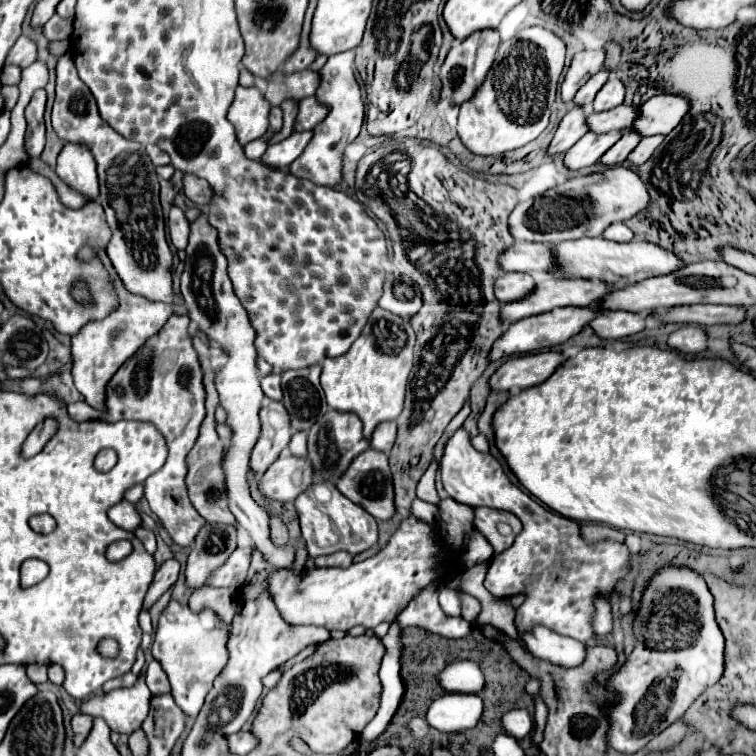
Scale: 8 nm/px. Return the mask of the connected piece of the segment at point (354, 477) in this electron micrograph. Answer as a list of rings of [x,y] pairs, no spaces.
[[[364,450],[360,456],[354,458],[354,464],[350,466],[350,472],[338,480],[338,490],[350,498],[354,504],[362,506],[366,512],[370,512],[378,522],[390,520],[396,514],[396,504],[394,504],[394,484],[392,484],[392,470],[388,456],[378,450]]]

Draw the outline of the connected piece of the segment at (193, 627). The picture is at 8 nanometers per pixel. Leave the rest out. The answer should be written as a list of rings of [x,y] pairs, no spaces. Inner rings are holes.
[[[170,602],[160,616],[152,644],[152,654],[168,674],[174,702],[182,708],[182,712],[188,718],[198,716],[204,704],[204,696],[210,690],[210,684],[226,666],[228,660],[226,640],[228,640],[228,626],[210,610],[204,610],[202,614],[194,614],[190,612],[188,606]]]

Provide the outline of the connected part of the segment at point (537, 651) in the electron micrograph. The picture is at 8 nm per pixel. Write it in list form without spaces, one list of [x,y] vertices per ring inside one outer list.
[[[532,628],[530,634],[520,634],[530,654],[560,668],[576,668],[586,660],[586,644],[568,636],[550,632],[548,628]]]

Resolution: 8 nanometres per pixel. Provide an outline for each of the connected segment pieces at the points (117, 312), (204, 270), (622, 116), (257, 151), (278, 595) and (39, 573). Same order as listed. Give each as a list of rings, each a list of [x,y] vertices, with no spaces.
[[[84,244],[78,250],[78,260],[82,262],[90,262],[94,258],[98,258],[104,268],[108,270],[108,276],[112,280],[112,288],[116,292],[118,298],[118,306],[102,320],[90,320],[88,324],[84,324],[80,328],[78,334],[72,336],[72,376],[74,376],[74,384],[80,390],[80,394],[86,398],[86,402],[94,408],[102,408],[102,400],[104,400],[104,388],[108,384],[108,380],[112,378],[112,374],[132,356],[136,354],[136,350],[146,342],[146,338],[154,336],[162,324],[166,322],[166,316],[170,316],[170,312],[178,312],[178,314],[186,314],[186,308],[180,306],[170,306],[170,304],[162,304],[162,302],[152,302],[144,296],[132,294],[124,288],[122,280],[118,278],[118,274],[114,272],[110,258],[106,254],[106,248],[96,248],[90,244]]]
[[[202,214],[198,220],[192,222],[192,232],[190,232],[190,242],[186,246],[186,268],[182,274],[182,286],[180,292],[184,296],[184,302],[188,304],[190,310],[190,320],[198,324],[202,332],[208,334],[208,338],[214,338],[218,344],[224,346],[228,352],[228,362],[222,366],[216,374],[216,390],[220,394],[220,404],[228,412],[228,426],[234,430],[234,438],[228,444],[226,450],[226,488],[230,496],[230,510],[234,512],[238,524],[250,534],[256,550],[262,554],[262,558],[272,564],[274,568],[292,568],[296,562],[296,548],[288,542],[284,546],[274,544],[272,534],[270,534],[270,514],[258,506],[248,490],[246,482],[246,472],[248,472],[248,460],[250,460],[250,450],[256,444],[260,436],[260,420],[258,420],[258,410],[262,406],[264,392],[260,388],[260,378],[256,376],[256,348],[254,348],[254,338],[256,332],[248,320],[248,314],[240,300],[236,298],[230,278],[226,276],[226,258],[222,256],[218,248],[214,228],[210,228],[206,214]]]
[[[620,104],[608,112],[590,112],[588,116],[588,124],[590,130],[594,132],[610,132],[610,130],[624,130],[630,128],[634,120],[638,120],[640,116],[640,106],[634,104]]]
[[[268,130],[262,138],[258,138],[258,140],[252,140],[250,144],[246,144],[244,146],[244,152],[246,152],[246,156],[248,158],[252,158],[252,160],[260,160],[260,156],[264,154],[264,150],[268,148],[268,142],[270,142],[270,138],[274,136],[276,132],[272,132],[272,130]]]
[[[410,516],[400,524],[400,528],[392,534],[390,542],[372,556],[374,562],[368,558],[364,562],[352,564],[348,568],[308,568],[308,570],[276,570],[268,578],[268,594],[272,596],[274,606],[278,608],[280,616],[288,624],[316,624],[324,626],[328,630],[350,630],[358,624],[366,626],[368,630],[376,628],[380,622],[392,622],[394,616],[406,608],[410,598],[426,584],[430,584],[436,578],[436,562],[444,562],[444,572],[454,574],[456,568],[452,568],[452,560],[444,560],[444,548],[442,542],[438,546],[438,540],[430,526],[414,520]]]
[[[36,558],[24,560],[22,566],[20,566],[20,576],[22,576],[20,584],[22,584],[24,588],[26,588],[26,586],[34,586],[34,584],[38,584],[40,580],[44,580],[46,574],[48,574],[48,564],[46,564],[46,562],[36,560]]]

